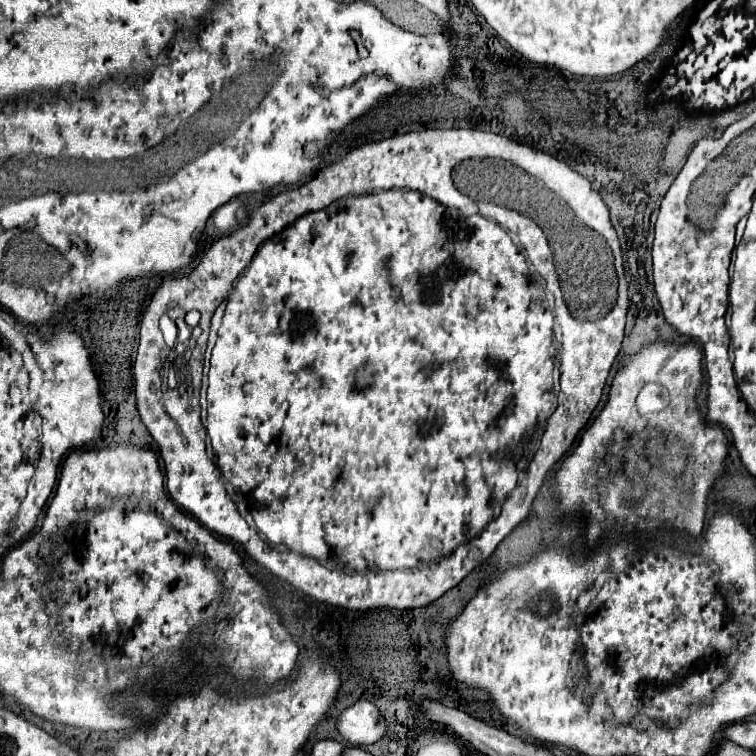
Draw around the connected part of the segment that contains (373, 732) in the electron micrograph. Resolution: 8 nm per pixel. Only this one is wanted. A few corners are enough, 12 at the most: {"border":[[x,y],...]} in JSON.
{"border":[[368,700],[348,706],[336,722],[356,746],[378,742],[386,724]]}

